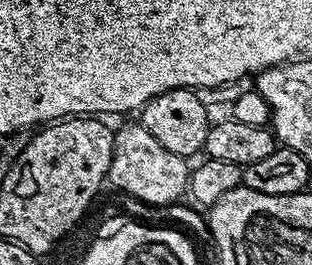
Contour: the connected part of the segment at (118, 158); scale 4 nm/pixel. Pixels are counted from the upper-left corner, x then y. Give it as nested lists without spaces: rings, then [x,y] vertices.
[[[140,122],[125,124],[113,133],[113,157],[109,167],[108,183],[118,188],[118,193],[140,200],[146,205],[176,205],[186,195],[189,187],[191,164],[186,157],[171,154],[167,146],[159,146],[155,138]]]

